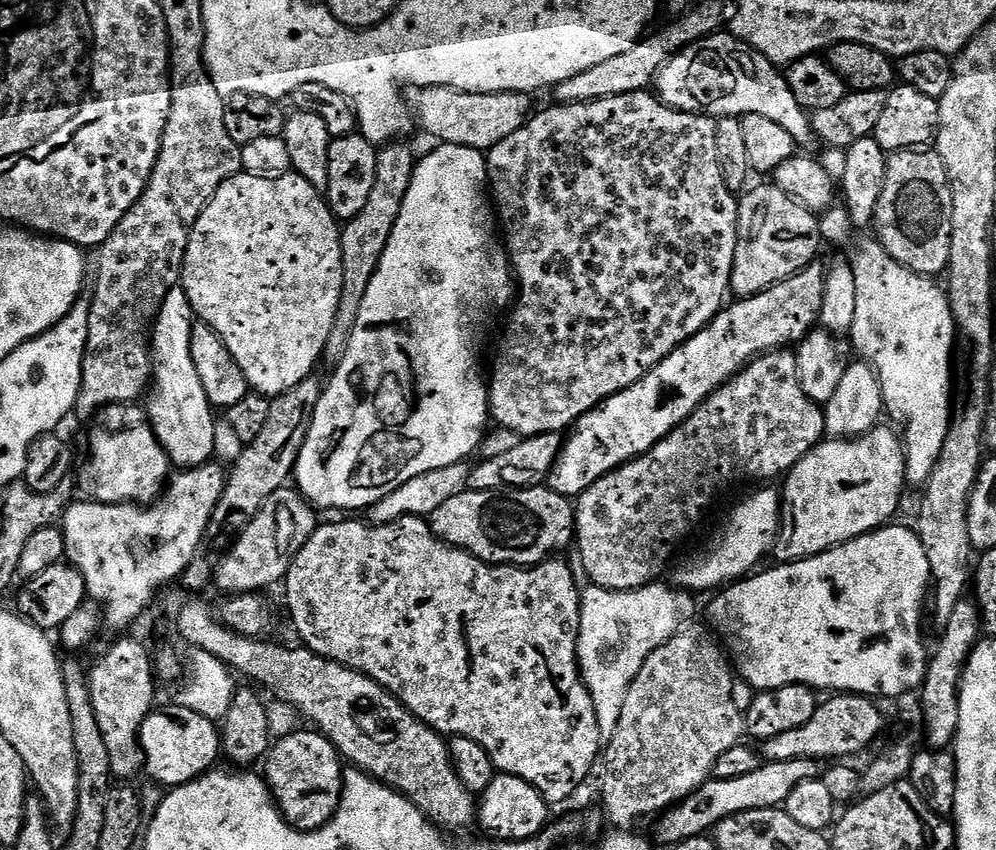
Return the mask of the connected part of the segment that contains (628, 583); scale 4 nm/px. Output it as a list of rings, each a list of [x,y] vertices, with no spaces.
[[[775,350],[757,356],[737,376],[733,376],[721,388],[711,392],[694,410],[694,414],[690,414],[690,418],[682,421],[669,436],[659,440],[646,455],[638,456],[635,460],[629,460],[627,464],[617,468],[615,472],[610,472],[598,482],[594,482],[575,501],[576,534],[574,544],[577,549],[580,547],[580,560],[584,563],[584,568],[588,571],[589,578],[592,579],[589,581],[597,588],[609,588],[612,592],[629,592],[635,588],[647,588],[649,584],[657,583],[663,577],[660,575],[667,570],[668,563],[671,562],[672,555],[676,552],[676,547],[695,530],[696,523],[711,510],[712,503],[719,498],[720,492],[726,491],[731,484],[736,484],[739,480],[772,482],[775,476],[777,478],[783,477],[805,454],[821,443],[825,436],[823,407],[814,403],[806,392],[802,390],[795,351]]]

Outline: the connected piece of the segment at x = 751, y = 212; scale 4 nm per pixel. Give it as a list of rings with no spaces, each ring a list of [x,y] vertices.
[[[771,182],[751,188],[738,200],[740,209],[730,288],[740,298],[756,296],[764,289],[798,274],[817,259],[816,251],[822,245],[817,213],[790,198],[790,194]]]

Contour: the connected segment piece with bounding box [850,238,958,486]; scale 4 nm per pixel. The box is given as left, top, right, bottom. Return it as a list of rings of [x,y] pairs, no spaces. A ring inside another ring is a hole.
[[[875,238],[864,240],[850,257],[854,270],[856,287],[856,305],[850,335],[856,347],[857,357],[872,365],[880,379],[880,389],[884,399],[884,412],[887,415],[901,416],[908,424],[920,428],[916,432],[917,452],[907,457],[906,480],[909,485],[927,484],[936,465],[936,459],[942,454],[942,442],[948,433],[952,421],[952,347],[958,344],[956,319],[952,316],[948,293],[930,276],[923,276],[906,266],[902,266],[890,254],[886,254],[880,241]]]

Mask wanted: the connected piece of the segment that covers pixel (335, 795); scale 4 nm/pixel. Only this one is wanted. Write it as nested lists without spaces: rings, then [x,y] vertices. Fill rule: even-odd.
[[[315,730],[292,732],[271,745],[266,757],[266,783],[281,816],[299,832],[315,832],[331,822],[340,809],[340,793],[344,791],[342,757],[325,736]]]

